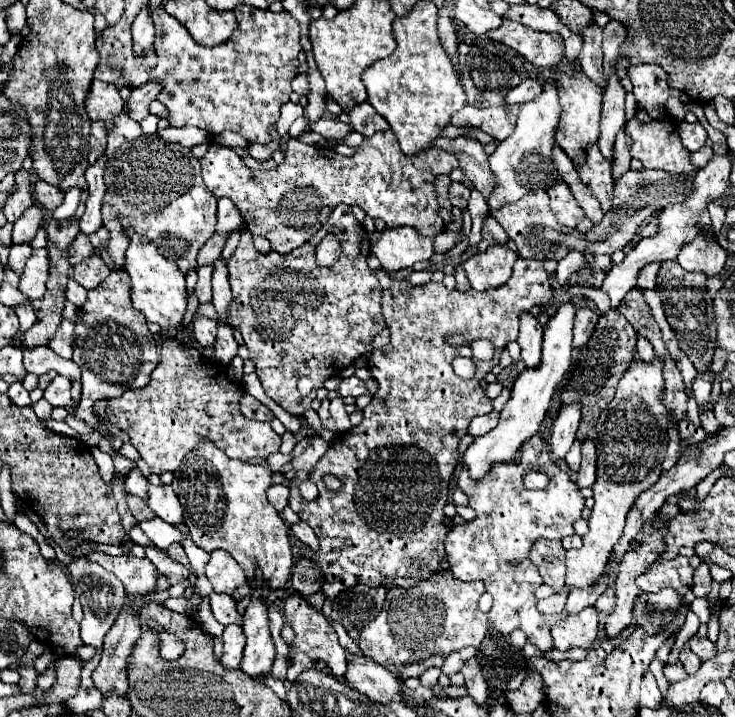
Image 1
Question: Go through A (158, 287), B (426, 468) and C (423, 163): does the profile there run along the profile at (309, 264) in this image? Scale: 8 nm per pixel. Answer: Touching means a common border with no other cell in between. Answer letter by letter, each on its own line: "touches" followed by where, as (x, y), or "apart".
A: apart
B: touches (381, 309)
C: touches (314, 234)

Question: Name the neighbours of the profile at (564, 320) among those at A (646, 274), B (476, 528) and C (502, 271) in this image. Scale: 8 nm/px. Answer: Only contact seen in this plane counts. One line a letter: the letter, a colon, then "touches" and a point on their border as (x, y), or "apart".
A: apart
B: touches (487, 473)
C: apart

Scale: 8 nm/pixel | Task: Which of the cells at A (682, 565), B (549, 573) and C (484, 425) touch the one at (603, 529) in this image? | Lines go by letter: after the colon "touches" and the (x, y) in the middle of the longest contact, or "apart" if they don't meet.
A: apart
B: touches (565, 570)
C: apart

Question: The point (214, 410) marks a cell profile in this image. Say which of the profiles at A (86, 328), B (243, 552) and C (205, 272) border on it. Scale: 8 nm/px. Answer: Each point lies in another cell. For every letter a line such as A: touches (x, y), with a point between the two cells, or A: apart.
A: touches (143, 385)
B: touches (214, 445)
C: apart

